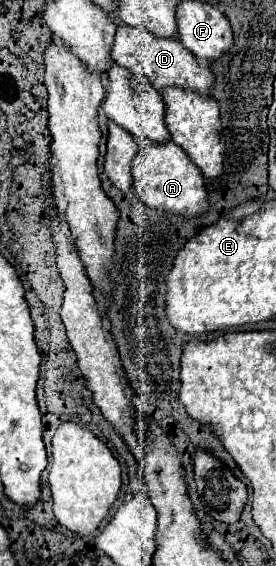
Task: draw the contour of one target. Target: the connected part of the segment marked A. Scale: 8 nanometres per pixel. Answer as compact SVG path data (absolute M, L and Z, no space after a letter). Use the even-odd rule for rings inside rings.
M173 141L147 143L139 147L139 153L133 159L131 169L135 177L135 189L149 207L181 213L185 217L195 217L207 211L207 191L203 175L199 167L187 157L187 153Z

